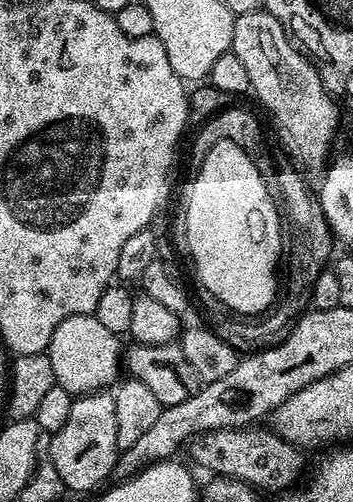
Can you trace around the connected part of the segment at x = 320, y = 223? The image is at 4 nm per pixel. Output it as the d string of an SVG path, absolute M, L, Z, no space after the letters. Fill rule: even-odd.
M288 161L281 162L276 173L282 207L286 212L287 222L288 219L292 222L292 240L289 243L287 240L286 262L282 267L283 274L284 271L288 274L288 280L285 283L283 280L278 298L267 311L263 312L262 318L259 321L250 321L249 316L239 315L234 309L222 305L222 301L218 301L218 297L214 297L214 293L210 293L205 287L197 286L196 291L191 292L190 303L194 311L196 307L197 313L200 314L199 322L209 327L219 339L226 341L226 345L236 347L237 344L245 343L248 349L263 349L284 342L284 336L288 334L292 324L309 310L314 285L333 258L334 236L326 221L326 213L322 213L320 196L314 190L313 184L311 187L304 180L303 174L305 175L305 172L299 166ZM260 321L261 323L256 323Z

